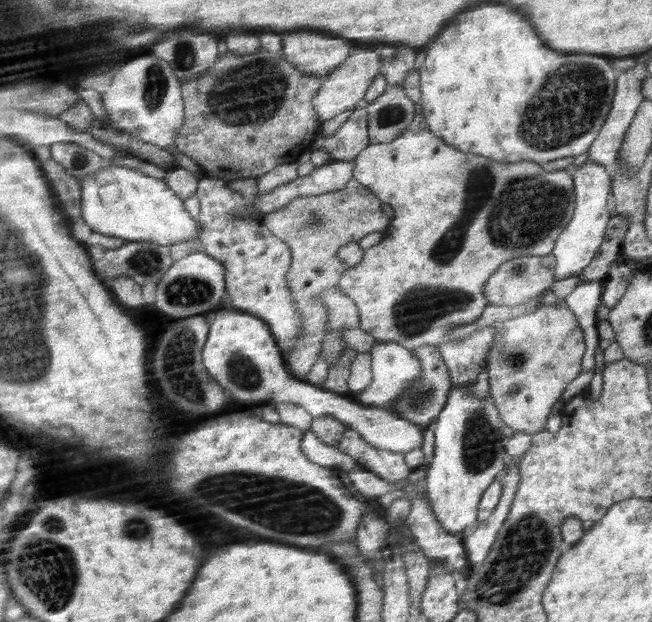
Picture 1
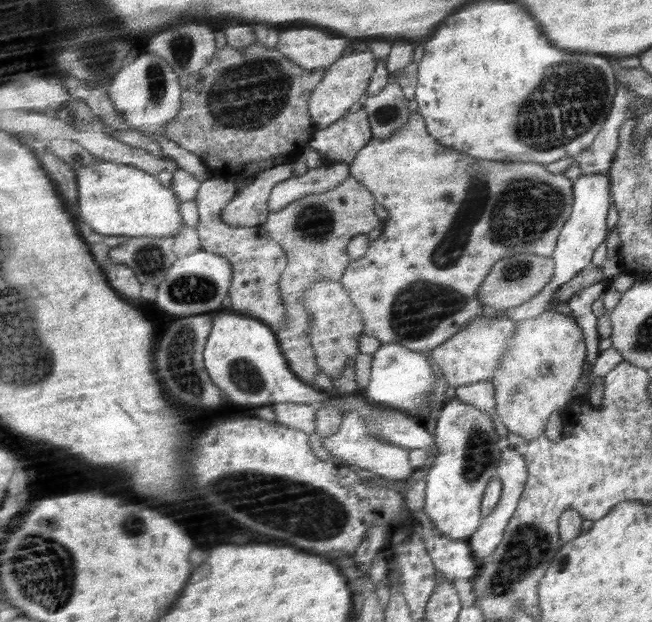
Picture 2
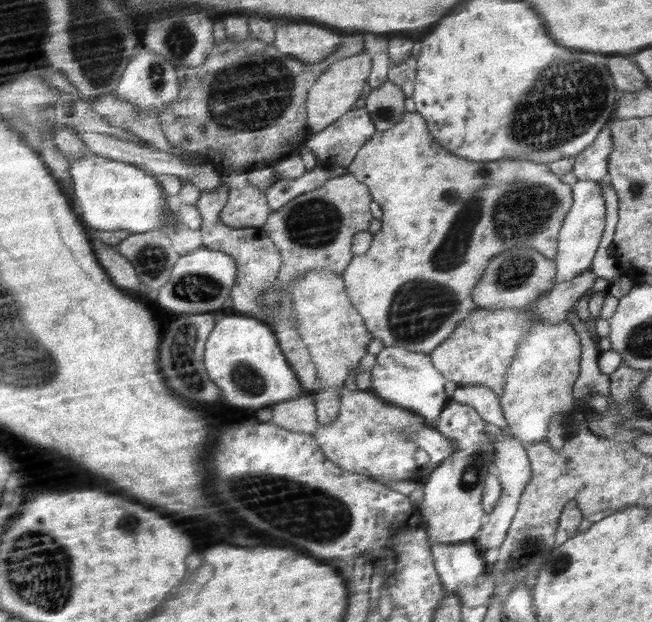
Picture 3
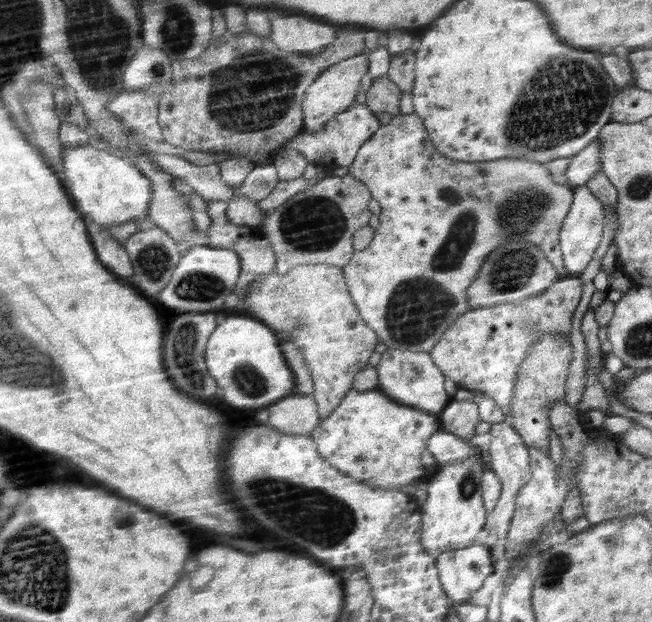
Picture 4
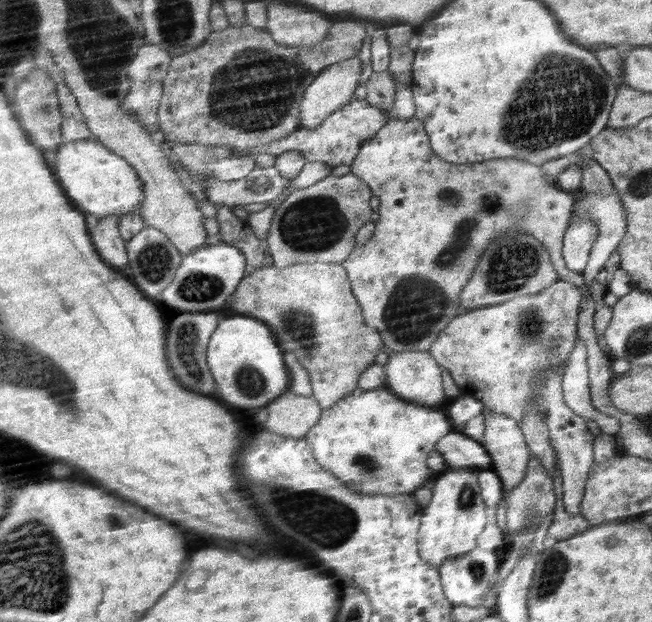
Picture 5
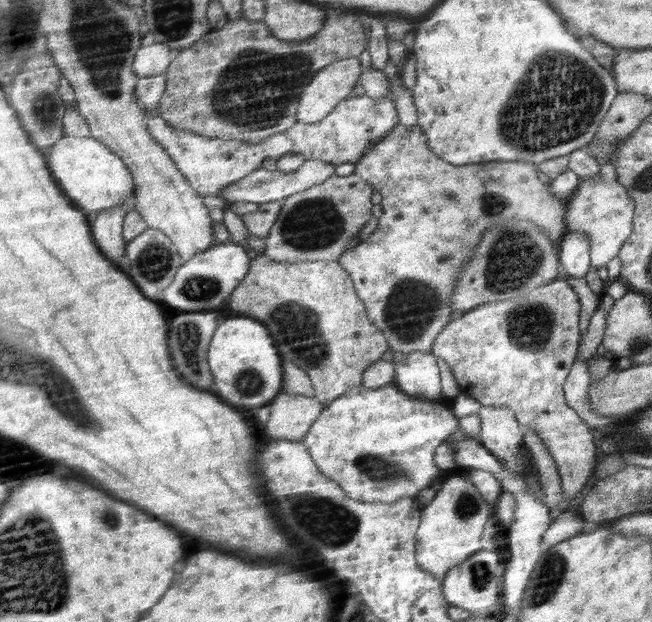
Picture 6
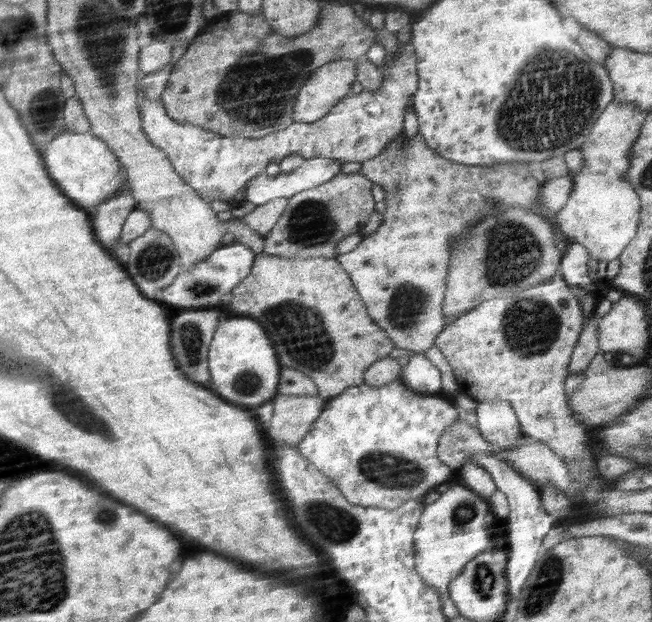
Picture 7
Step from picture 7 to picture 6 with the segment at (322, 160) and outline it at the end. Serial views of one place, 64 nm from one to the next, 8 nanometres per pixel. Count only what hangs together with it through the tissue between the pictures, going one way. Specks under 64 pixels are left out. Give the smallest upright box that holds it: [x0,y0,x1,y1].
[218,159,336,207]

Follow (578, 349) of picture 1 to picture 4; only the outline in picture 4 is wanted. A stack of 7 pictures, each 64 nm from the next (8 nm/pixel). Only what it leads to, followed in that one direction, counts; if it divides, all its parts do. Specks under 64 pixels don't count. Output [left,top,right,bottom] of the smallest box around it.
[506,334,572,452]

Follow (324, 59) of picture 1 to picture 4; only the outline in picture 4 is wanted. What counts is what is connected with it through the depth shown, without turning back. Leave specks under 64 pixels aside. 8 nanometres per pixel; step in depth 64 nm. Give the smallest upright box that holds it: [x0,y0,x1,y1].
[269,10,338,56]

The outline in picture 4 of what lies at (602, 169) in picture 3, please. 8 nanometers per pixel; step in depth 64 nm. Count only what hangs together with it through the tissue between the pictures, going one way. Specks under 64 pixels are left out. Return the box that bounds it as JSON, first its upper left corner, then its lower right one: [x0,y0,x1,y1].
[564,140,602,188]

